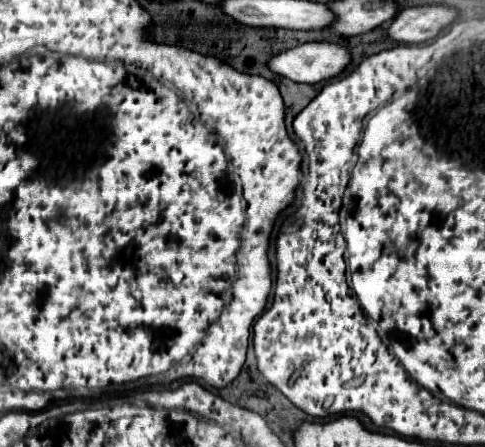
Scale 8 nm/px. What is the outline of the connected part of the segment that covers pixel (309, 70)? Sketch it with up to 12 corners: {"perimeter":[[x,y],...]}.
{"perimeter":[[307,42],[271,56],[271,72],[317,84],[349,64],[343,46]]}

